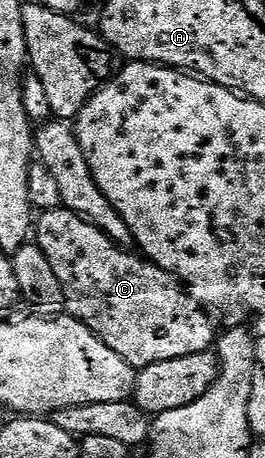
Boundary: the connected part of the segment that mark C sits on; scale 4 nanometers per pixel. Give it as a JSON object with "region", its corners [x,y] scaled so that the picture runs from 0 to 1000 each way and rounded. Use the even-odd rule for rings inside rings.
{"region":[[[215,454],[204,459],[162,459],[136,476],[136,535],[158,544],[166,559],[181,559],[181,576],[196,576],[196,594],[211,594],[211,611],[226,611],[234,622],[234,640],[253,653],[313,651],[317,657],[340,659],[340,668],[355,675],[355,686],[370,697],[347,703],[347,718],[358,729],[374,729],[408,751],[408,760],[423,760],[423,769],[438,769],[438,777],[453,777],[472,790],[502,799],[509,810],[528,810],[547,799],[589,795],[604,786],[664,786],[679,777],[725,777],[728,773],[781,771],[811,753],[815,718],[808,721],[808,703],[789,694],[781,679],[770,675],[762,659],[747,655],[717,638],[691,618],[675,616],[657,600],[638,598],[619,585],[592,581],[585,572],[555,568],[532,552],[502,550],[479,539],[449,537],[430,528],[374,493],[355,493],[328,476],[309,476],[272,459],[245,454]]]}

